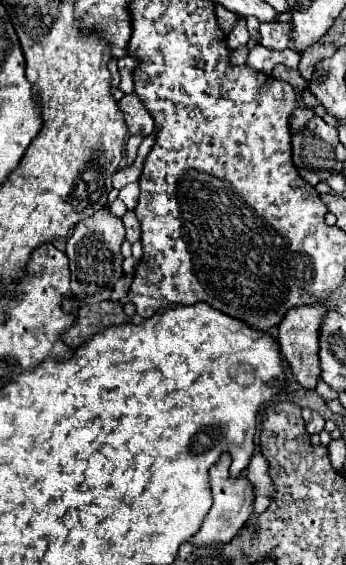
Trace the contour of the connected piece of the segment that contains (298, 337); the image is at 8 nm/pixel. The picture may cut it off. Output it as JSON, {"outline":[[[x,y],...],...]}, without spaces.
{"outline":[[[319,302],[311,306],[297,306],[291,308],[283,322],[279,324],[279,344],[285,360],[291,364],[291,370],[297,378],[297,382],[305,388],[315,388],[315,384],[321,378],[321,366],[319,366],[319,326],[323,326],[323,318],[327,316],[327,308]]]}

